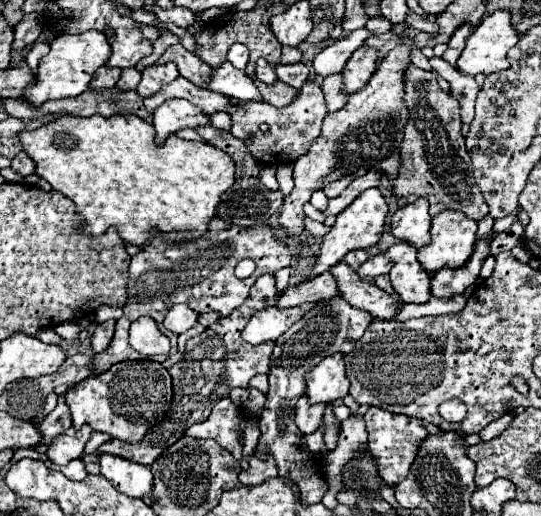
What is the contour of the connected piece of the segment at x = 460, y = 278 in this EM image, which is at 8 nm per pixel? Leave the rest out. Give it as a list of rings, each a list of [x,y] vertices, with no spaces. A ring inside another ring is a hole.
[[[492,237],[478,239],[470,261],[462,269],[440,269],[432,279],[432,295],[434,297],[454,297],[464,293],[466,287],[476,283],[478,273],[482,269],[484,259],[490,255]]]

